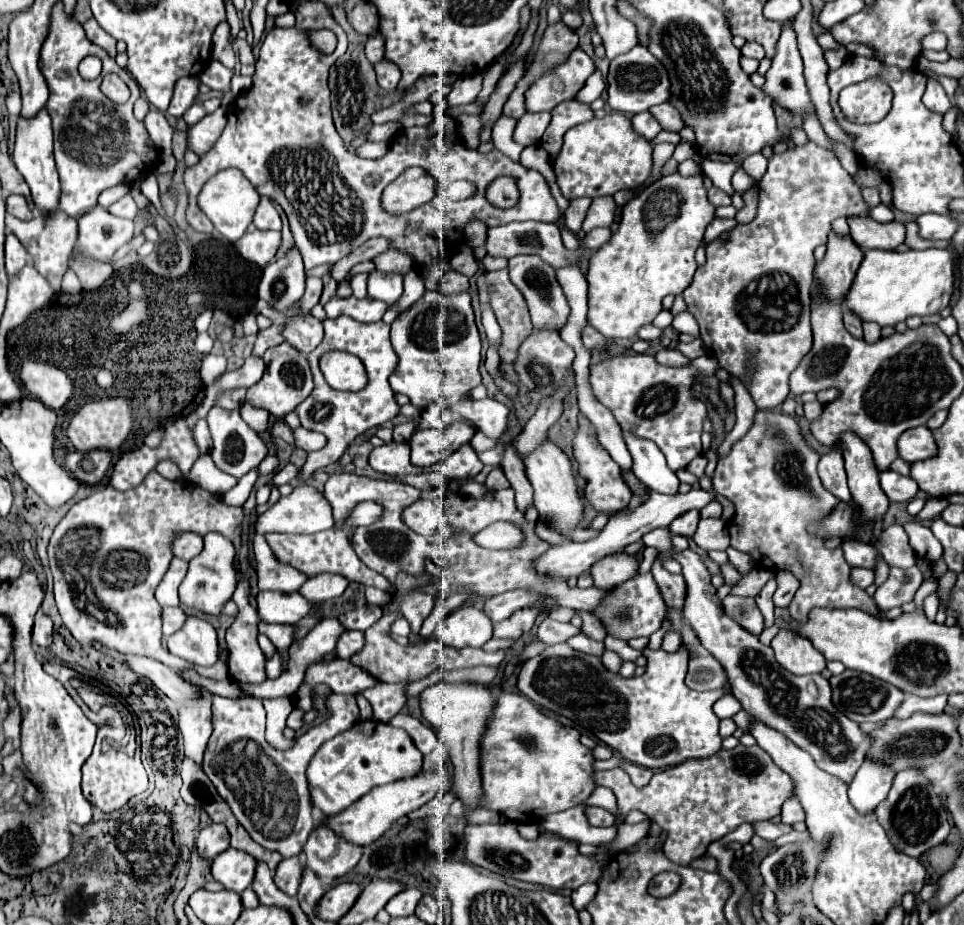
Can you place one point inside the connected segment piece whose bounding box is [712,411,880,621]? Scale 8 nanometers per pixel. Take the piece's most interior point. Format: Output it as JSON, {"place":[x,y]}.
{"place":[770,475]}

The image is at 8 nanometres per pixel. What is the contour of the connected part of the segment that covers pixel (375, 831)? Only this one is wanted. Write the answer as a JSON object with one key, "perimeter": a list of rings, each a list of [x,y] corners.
{"perimeter":[[[438,767],[432,773],[420,773],[410,779],[394,781],[390,785],[380,785],[378,789],[366,793],[366,797],[362,797],[362,801],[356,801],[354,805],[350,805],[350,809],[344,809],[342,813],[328,817],[326,825],[344,841],[350,841],[358,847],[366,847],[366,845],[374,843],[376,839],[380,839],[400,817],[408,815],[414,809],[420,809],[436,793],[448,791],[450,785],[452,785],[452,775],[448,773],[446,767]]]}

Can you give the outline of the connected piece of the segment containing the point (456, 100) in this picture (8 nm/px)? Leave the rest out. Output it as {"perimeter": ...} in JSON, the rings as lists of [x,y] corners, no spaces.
{"perimeter":[[[472,75],[458,78],[450,95],[448,95],[448,105],[464,105],[464,103],[472,103],[478,97],[482,89],[482,75]]]}

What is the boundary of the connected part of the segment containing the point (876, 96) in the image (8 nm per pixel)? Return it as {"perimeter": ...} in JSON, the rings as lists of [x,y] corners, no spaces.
{"perimeter":[[[878,79],[856,83],[842,89],[838,105],[848,121],[876,123],[884,119],[890,111],[892,89]]]}

